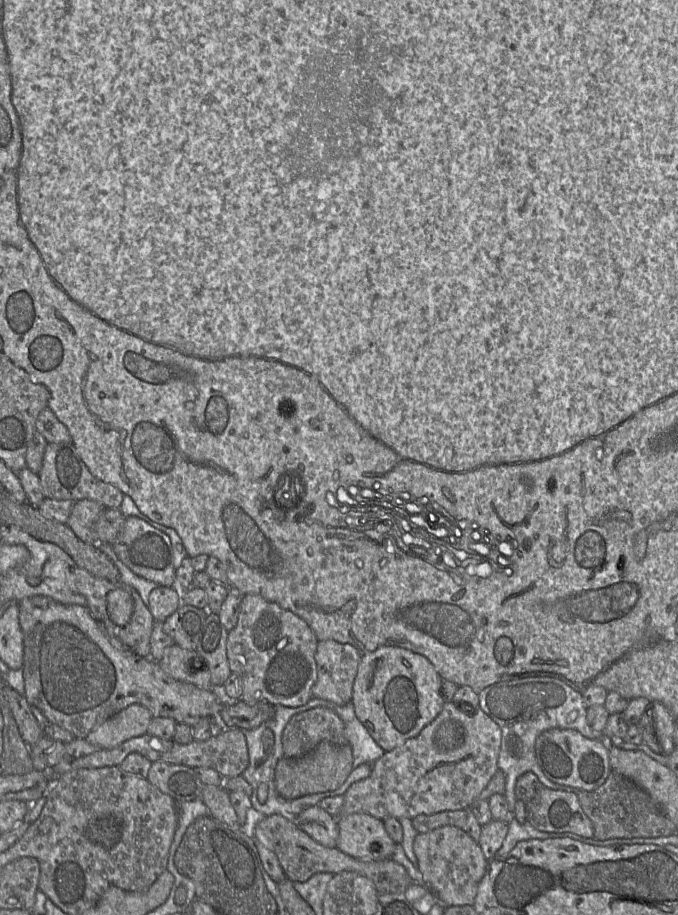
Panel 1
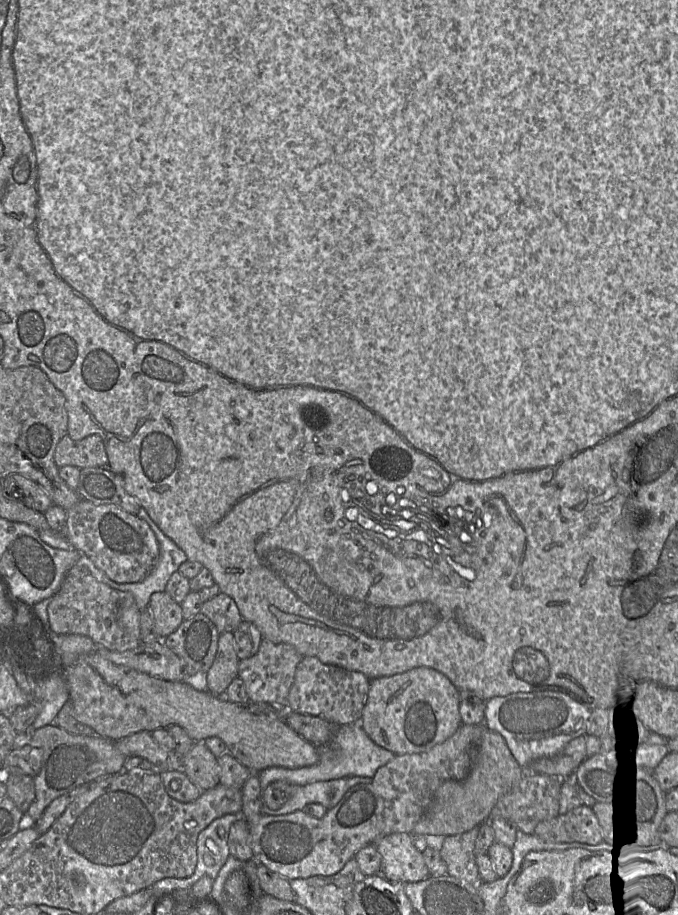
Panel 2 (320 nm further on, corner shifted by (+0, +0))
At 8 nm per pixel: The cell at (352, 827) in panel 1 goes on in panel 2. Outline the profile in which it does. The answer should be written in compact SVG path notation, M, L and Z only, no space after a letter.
M412 834L386 835L373 845L381 856L380 874L389 881L407 884L430 876L422 852L413 844Z

